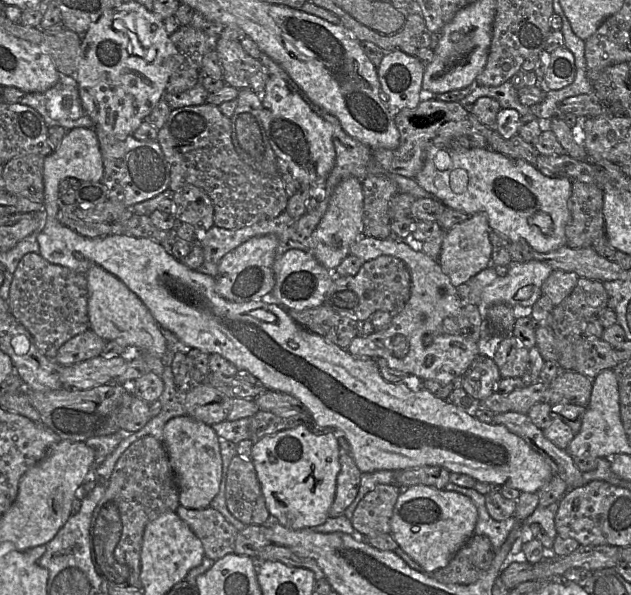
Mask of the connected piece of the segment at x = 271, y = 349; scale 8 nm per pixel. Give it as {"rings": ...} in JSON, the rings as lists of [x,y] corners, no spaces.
{"rings":[[[78,127],[68,130],[60,145],[49,155],[44,157],[43,182],[44,182],[44,211],[47,215],[47,220],[44,227],[37,234],[37,242],[39,244],[39,254],[48,262],[69,268],[75,272],[86,274],[91,265],[99,265],[112,275],[120,279],[132,292],[134,292],[145,306],[149,309],[155,321],[162,329],[171,331],[183,344],[191,348],[197,348],[203,353],[212,354],[217,353],[233,363],[238,370],[246,370],[253,374],[257,380],[269,391],[278,391],[287,393],[298,399],[304,408],[307,410],[312,422],[323,432],[335,430],[340,435],[344,436],[350,445],[350,455],[352,456],[357,468],[362,474],[381,470],[402,471],[406,469],[414,469],[422,466],[440,466],[451,473],[463,473],[474,478],[476,481],[490,483],[496,487],[506,485],[514,487],[521,492],[537,493],[550,479],[554,476],[551,467],[545,458],[535,451],[528,443],[521,437],[509,431],[502,424],[484,423],[472,415],[472,412],[457,407],[447,400],[442,400],[432,394],[425,388],[412,389],[405,383],[392,383],[386,380],[380,373],[380,369],[372,358],[361,358],[351,355],[347,350],[326,341],[319,335],[311,333],[299,327],[295,321],[288,315],[285,308],[275,303],[271,297],[266,300],[252,301],[252,302],[232,302],[220,296],[215,289],[216,278],[207,274],[192,270],[182,264],[180,260],[171,255],[168,247],[156,243],[150,239],[142,237],[133,237],[129,235],[108,235],[103,237],[88,238],[77,232],[65,227],[57,220],[59,209],[63,209],[64,203],[59,197],[59,183],[67,178],[75,178],[80,181],[101,182],[104,175],[103,159],[100,151],[100,145],[93,128]]]}

